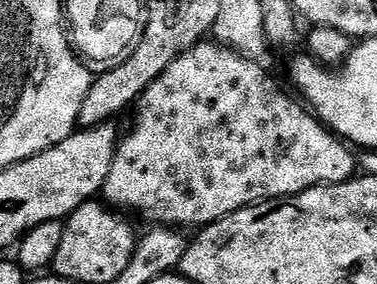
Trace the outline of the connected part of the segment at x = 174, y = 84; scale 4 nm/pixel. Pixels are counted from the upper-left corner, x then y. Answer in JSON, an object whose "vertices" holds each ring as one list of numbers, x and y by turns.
{"vertices":[[213,39,203,40,183,55,179,55,179,59,175,59,175,63,171,63,171,67,167,67,167,71,163,71,163,75,159,75,159,79,155,79,155,83,151,83,151,87,147,87,147,91,143,91,141,98,135,102,137,114,133,117,133,126,130,127,129,134,120,138,117,154,111,163,111,171,107,175,107,183,103,190,104,200,118,211,124,211,129,215,138,213,143,220,153,221,149,223,156,223,161,227,204,227,235,211,245,209,248,205,260,205,262,201,280,201,283,197,294,197,296,193,313,189,317,185,341,185,345,181,352,181,355,176,354,150,336,133,322,125,296,96,288,97,277,86,276,79,265,74,263,66,261,61,244,57,228,45,220,44]]}

